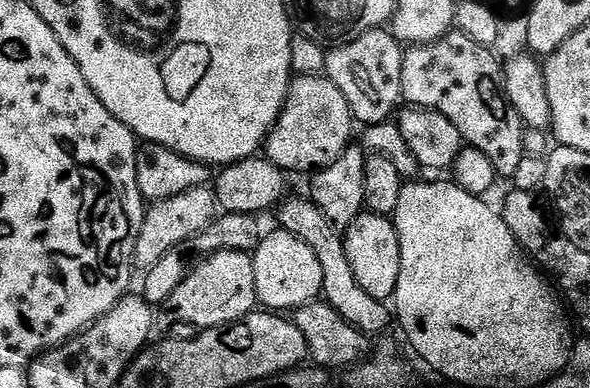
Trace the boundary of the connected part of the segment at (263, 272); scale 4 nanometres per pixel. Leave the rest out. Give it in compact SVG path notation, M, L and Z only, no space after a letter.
M274 230L270 236L269 233L262 235L261 244L252 257L257 303L262 309L289 314L314 303L322 295L323 269L319 266L319 258L315 258L311 246L295 238L295 234Z

